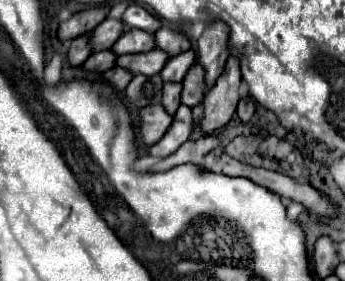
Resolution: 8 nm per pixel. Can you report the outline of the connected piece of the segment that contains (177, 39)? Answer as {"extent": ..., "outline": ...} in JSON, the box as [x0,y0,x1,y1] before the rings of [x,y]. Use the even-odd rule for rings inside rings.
{"extent":[154,28,190,56],"outline":[[[160,28],[154,36],[156,36],[156,48],[164,50],[168,56],[176,56],[190,48],[190,42],[182,34],[178,34],[170,28]]]}

